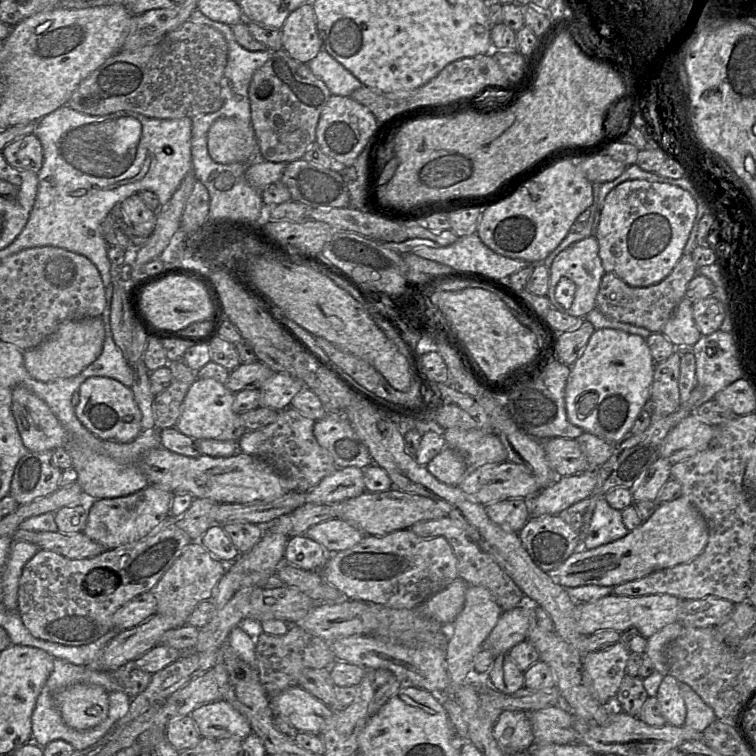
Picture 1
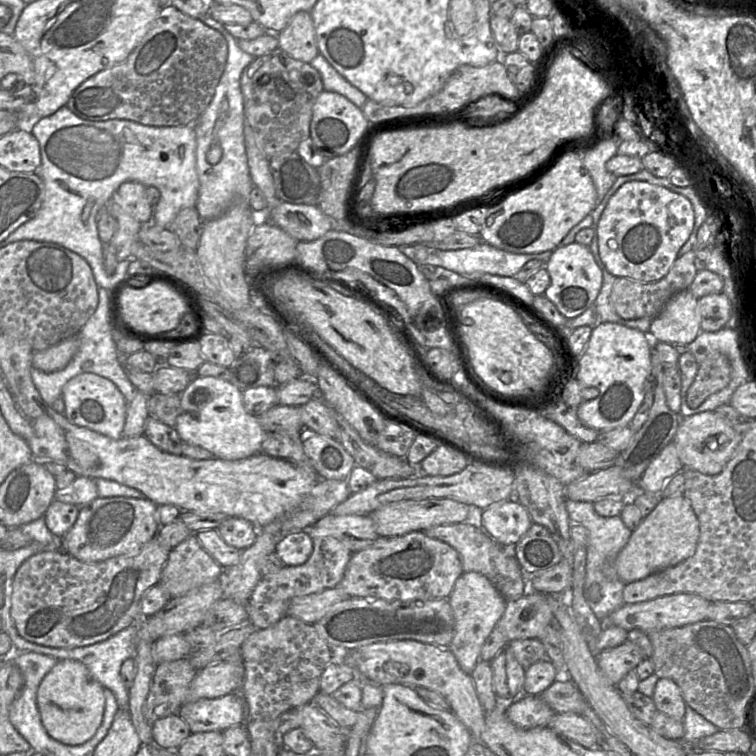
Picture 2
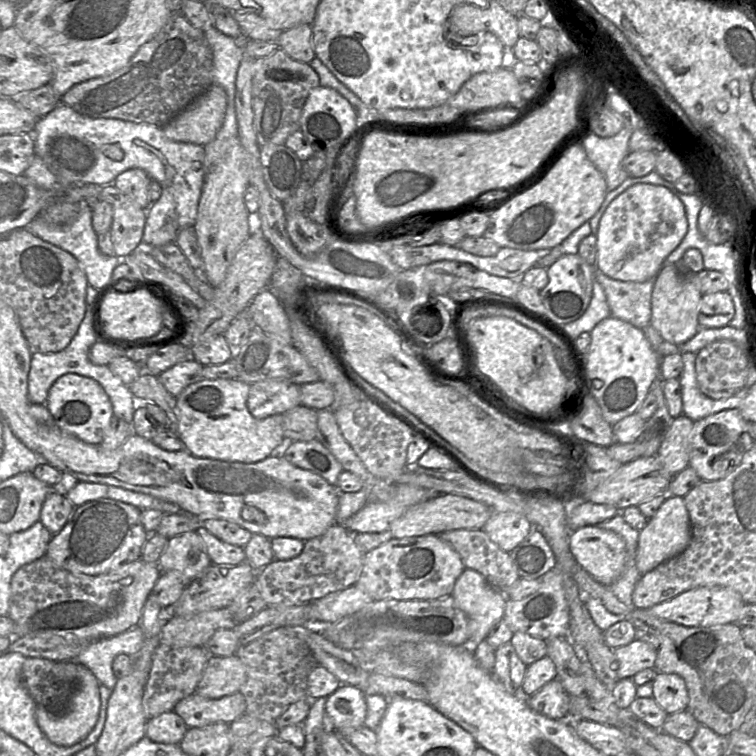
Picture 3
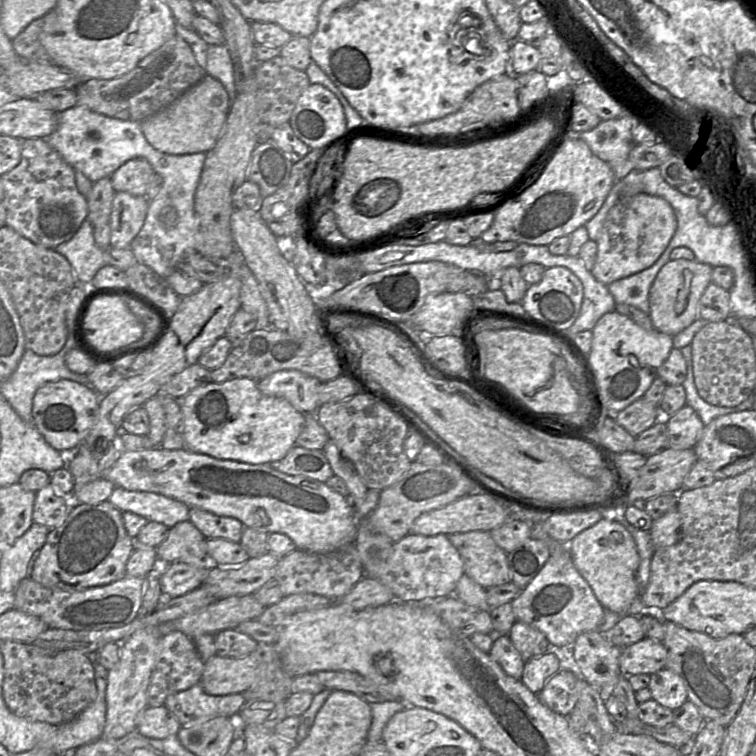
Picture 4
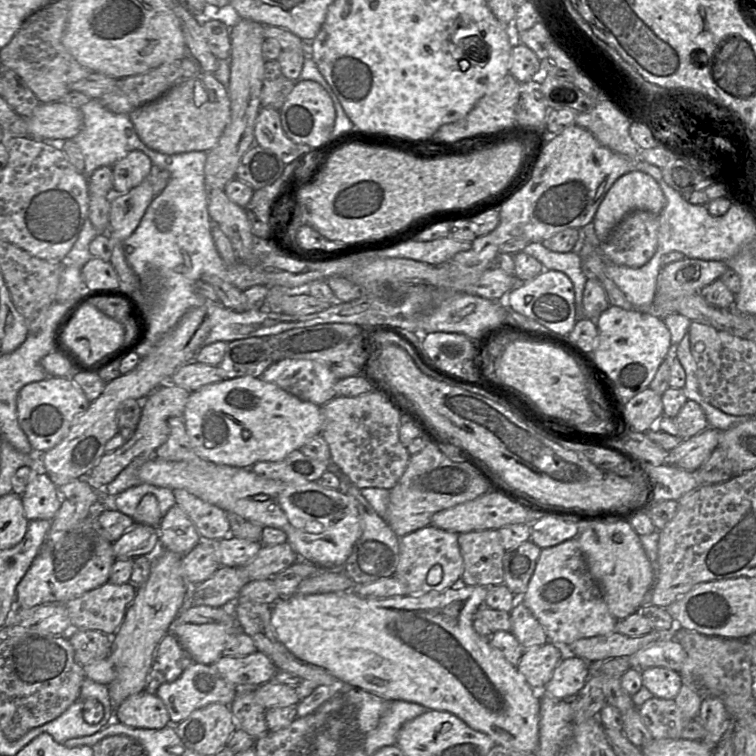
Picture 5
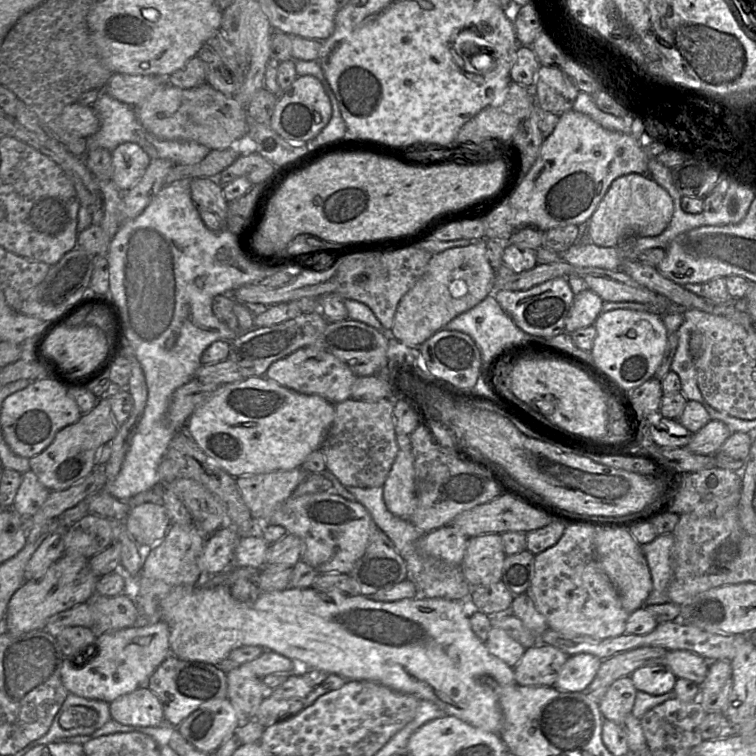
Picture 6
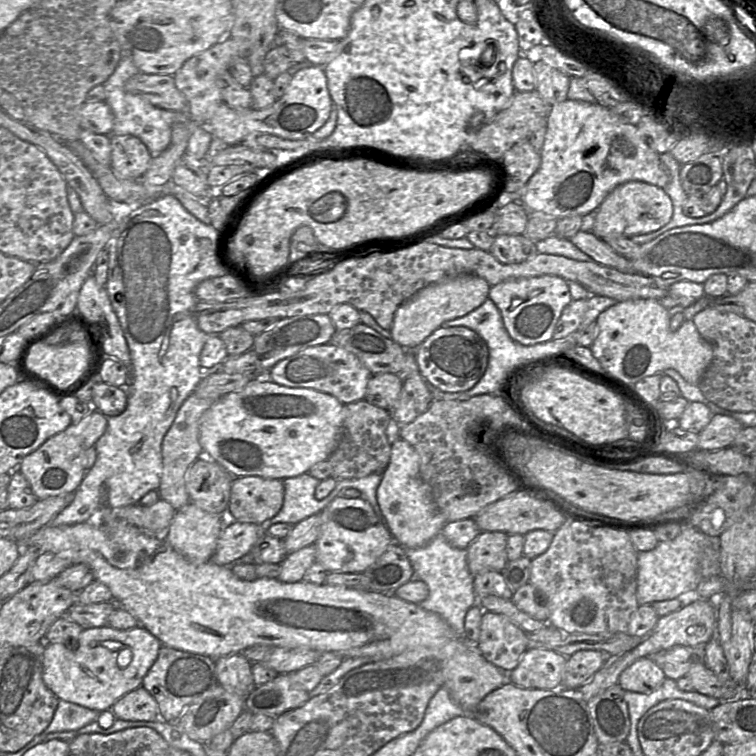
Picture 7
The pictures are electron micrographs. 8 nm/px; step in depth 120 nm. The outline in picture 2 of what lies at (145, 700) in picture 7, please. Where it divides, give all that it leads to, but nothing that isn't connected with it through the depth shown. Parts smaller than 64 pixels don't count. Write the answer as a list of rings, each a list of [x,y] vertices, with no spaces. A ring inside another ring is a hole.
[[[178,714],[160,718],[152,723],[154,744],[167,750],[177,750],[191,734],[188,724]]]

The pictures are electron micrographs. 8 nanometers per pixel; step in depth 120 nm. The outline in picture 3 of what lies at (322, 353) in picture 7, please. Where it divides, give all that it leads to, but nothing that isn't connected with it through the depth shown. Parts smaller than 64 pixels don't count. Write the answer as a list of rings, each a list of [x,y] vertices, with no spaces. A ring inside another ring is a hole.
[[[264,380],[250,385],[247,408],[257,419],[283,414],[300,405],[300,386],[282,380]]]

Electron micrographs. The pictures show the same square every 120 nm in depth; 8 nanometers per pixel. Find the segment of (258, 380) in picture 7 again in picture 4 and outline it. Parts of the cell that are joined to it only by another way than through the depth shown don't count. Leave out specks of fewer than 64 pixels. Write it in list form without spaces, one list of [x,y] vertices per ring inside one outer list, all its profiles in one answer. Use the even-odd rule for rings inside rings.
[[[236,378],[222,383],[211,382],[198,386],[180,400],[180,406],[183,413],[186,449],[217,459],[248,464],[265,464],[284,458],[296,445],[306,419],[306,415],[297,411],[287,400],[262,394],[257,381],[250,378]]]

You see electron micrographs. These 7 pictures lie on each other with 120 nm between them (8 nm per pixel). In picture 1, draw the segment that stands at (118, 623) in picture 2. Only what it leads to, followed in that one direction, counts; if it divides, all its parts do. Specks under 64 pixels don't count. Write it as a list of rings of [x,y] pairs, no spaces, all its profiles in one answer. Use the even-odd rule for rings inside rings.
[[[168,516],[145,538],[85,559],[70,559],[56,552],[40,549],[24,566],[19,580],[18,613],[36,638],[67,646],[90,644],[114,629],[113,616],[125,603],[150,591],[193,540]]]

